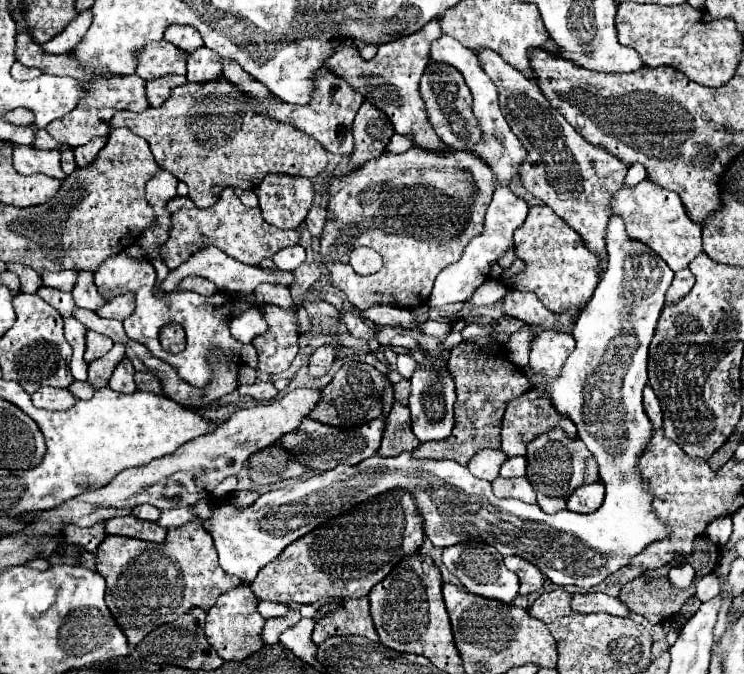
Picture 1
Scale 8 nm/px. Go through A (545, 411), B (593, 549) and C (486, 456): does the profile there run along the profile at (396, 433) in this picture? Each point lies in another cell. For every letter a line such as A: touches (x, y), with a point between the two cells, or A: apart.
A: apart
B: touches (393, 456)
C: apart

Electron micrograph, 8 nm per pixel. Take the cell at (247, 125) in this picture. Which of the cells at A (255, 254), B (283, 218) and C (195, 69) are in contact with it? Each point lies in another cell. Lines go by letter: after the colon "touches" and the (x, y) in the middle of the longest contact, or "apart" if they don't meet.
A: touches (217, 200)
B: touches (282, 175)
C: touches (199, 81)

